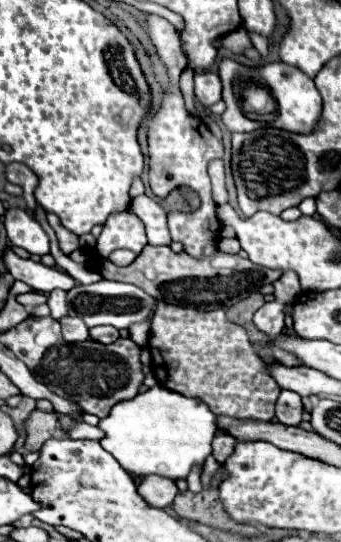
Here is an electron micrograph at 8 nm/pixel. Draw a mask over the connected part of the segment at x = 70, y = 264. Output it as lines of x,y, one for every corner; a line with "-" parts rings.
35,206
36,211
34,216
36,220
41,224
44,231
47,233
50,239
50,254
54,257
56,265
62,267
65,272
76,279
81,284
89,285
102,279
101,274
93,269
88,263
76,263
68,256
64,255
59,247
57,237
54,230
48,224
46,220
46,213
42,206

